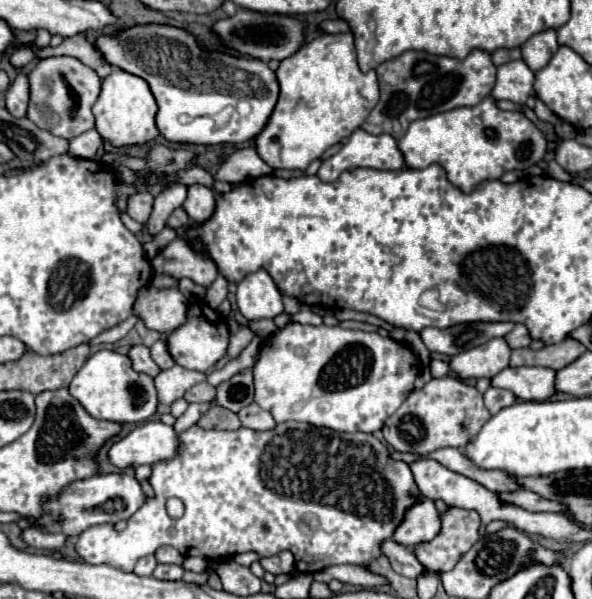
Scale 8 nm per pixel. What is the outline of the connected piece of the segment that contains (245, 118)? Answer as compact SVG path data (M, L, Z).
M146 23L120 29L114 35L100 35L94 49L108 65L138 75L150 85L158 103L158 131L170 143L250 141L262 131L278 99L276 75L264 61L206 51L190 31L174 25Z

